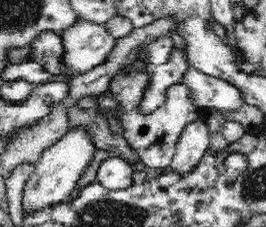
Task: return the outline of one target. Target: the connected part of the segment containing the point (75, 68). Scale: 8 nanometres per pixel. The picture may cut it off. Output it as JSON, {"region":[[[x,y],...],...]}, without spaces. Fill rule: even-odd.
{"region":[[[75,20],[58,31],[61,51],[58,57],[58,72],[53,72],[50,79],[70,80],[99,65],[105,54],[115,43],[104,24],[87,20]]]}

